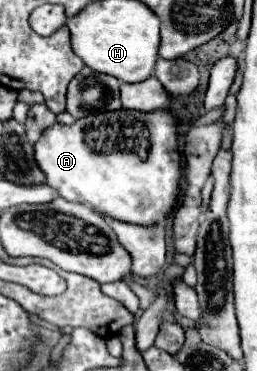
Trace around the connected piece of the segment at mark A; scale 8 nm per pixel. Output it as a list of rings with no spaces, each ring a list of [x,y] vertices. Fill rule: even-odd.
[[[125,108],[89,114],[69,126],[55,122],[45,128],[41,138],[33,144],[35,160],[45,174],[47,184],[55,188],[61,198],[91,206],[103,216],[115,216],[117,220],[127,220],[129,224],[159,224],[175,210],[179,200],[181,156],[177,152],[175,124],[177,122],[169,110],[131,112]]]

